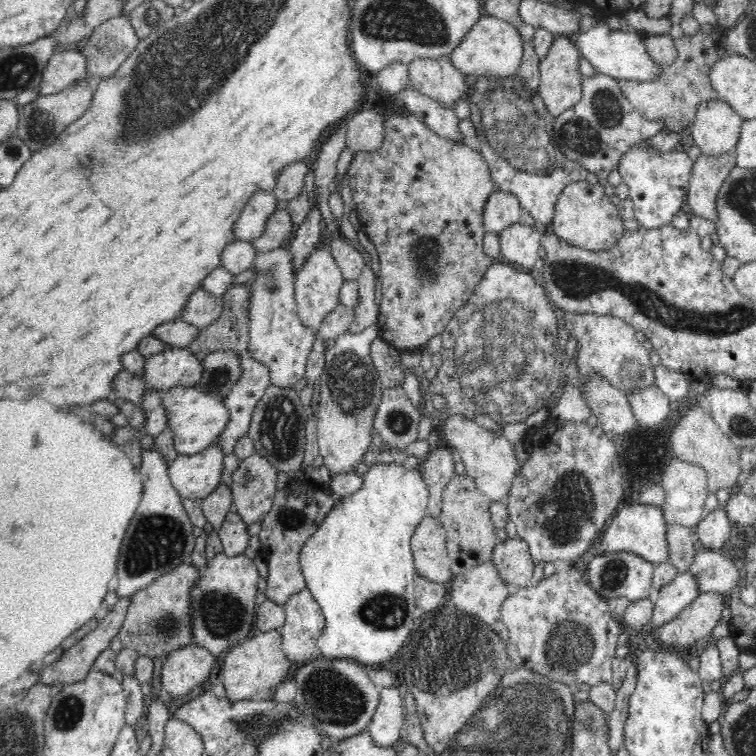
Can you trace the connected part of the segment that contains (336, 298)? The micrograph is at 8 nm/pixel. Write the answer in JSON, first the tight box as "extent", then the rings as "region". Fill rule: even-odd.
{"extent":[295,243,343,334],"region":[[[320,243],[305,263],[301,265],[300,270],[296,272],[295,286],[295,301],[299,308],[298,316],[304,326],[315,330],[317,334],[320,332],[320,326],[324,324],[324,319],[341,304],[340,289],[343,285],[343,274],[336,264],[330,248]]]}

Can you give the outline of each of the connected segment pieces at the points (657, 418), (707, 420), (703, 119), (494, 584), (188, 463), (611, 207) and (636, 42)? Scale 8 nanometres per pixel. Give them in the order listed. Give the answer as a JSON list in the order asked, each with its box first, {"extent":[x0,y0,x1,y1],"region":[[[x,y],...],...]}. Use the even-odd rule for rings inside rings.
[{"extent":[629,384,670,427],"region":[[[654,384],[629,394],[632,412],[642,427],[658,426],[670,416],[670,399]]]},{"extent":[670,405,742,495],"region":[[[699,405],[692,406],[682,420],[678,422],[676,428],[672,430],[670,444],[672,444],[675,458],[700,465],[700,468],[706,471],[710,493],[716,495],[720,489],[732,493],[737,489],[736,482],[742,471],[740,467],[742,453],[735,448],[728,436],[720,430],[713,416],[704,411]]]},{"extent":[692,101,744,156],"region":[[[707,101],[697,110],[692,124],[694,145],[708,156],[735,150],[744,120],[726,101]]]},{"extent":[452,561,511,634],"region":[[[485,561],[470,572],[460,576],[454,576],[452,582],[452,605],[462,613],[475,616],[482,623],[492,627],[492,631],[500,634],[504,630],[501,619],[501,609],[510,595],[511,588],[504,584],[503,578],[496,571],[491,561]]]},{"extent":[168,443,225,499],"region":[[[214,443],[202,452],[193,455],[178,455],[169,463],[168,474],[173,487],[178,491],[182,499],[205,499],[213,493],[213,490],[223,484],[222,472],[225,470],[224,457],[219,443]]]},{"extent":[551,181,625,252],"region":[[[577,181],[563,190],[557,199],[556,214],[551,222],[555,234],[573,247],[592,252],[612,248],[625,231],[625,226],[616,205],[604,193],[604,187],[596,181]]]},{"extent":[576,24,662,82],"region":[[[596,24],[588,32],[578,34],[576,45],[583,59],[596,68],[597,73],[610,76],[616,80],[632,80],[638,82],[656,82],[662,78],[662,68],[650,53],[641,35],[633,29],[610,30],[609,26]]]}]

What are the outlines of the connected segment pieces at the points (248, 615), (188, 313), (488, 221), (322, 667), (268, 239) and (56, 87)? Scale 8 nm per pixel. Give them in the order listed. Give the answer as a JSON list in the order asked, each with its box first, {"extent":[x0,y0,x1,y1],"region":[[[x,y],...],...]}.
[{"extent":[190,553,259,654],"region":[[[222,553],[208,560],[202,576],[200,579],[196,579],[190,593],[192,596],[193,642],[196,645],[209,650],[212,654],[220,654],[220,652],[226,652],[239,645],[255,632],[255,599],[258,579],[259,573],[256,564],[245,554],[228,557]]]},{"extent":[181,288,222,330],"region":[[[202,288],[190,294],[181,312],[181,319],[200,330],[212,324],[222,314],[222,311],[221,299]]]},{"extent":[483,190,523,235],"region":[[[496,190],[485,201],[483,227],[485,233],[499,235],[509,225],[518,223],[523,210],[511,193]]]},{"extent":[292,657,381,742],"region":[[[321,657],[308,661],[296,674],[295,688],[297,688],[297,692],[292,701],[301,708],[303,718],[311,722],[321,734],[329,734],[338,742],[367,730],[381,695],[380,689],[369,679],[368,672],[348,659],[332,660]]]},{"extent":[251,210,295,252],"region":[[[278,210],[269,217],[262,236],[256,237],[251,243],[258,252],[268,252],[282,242],[290,242],[295,235],[295,228],[288,211]]]},{"extent":[36,50,88,95],"region":[[[59,50],[48,62],[44,78],[36,90],[41,95],[52,95],[88,78],[88,59],[84,54],[74,50]]]}]

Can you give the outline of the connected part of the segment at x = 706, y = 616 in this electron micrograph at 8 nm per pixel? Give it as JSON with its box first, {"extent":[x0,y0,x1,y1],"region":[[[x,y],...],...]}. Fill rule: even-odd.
{"extent":[657,593,725,650],"region":[[[700,593],[677,618],[657,627],[658,638],[666,644],[680,645],[684,650],[694,642],[711,643],[712,630],[722,619],[725,605],[724,596],[719,593]]]}

